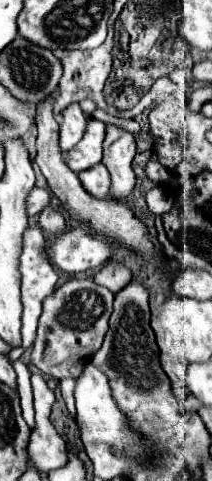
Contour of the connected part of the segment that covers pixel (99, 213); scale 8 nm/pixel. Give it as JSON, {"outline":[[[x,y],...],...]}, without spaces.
{"outline":[[[49,98],[43,104],[39,104],[37,106],[37,118],[35,118],[35,122],[37,122],[37,156],[35,156],[35,164],[39,166],[41,174],[45,176],[49,190],[61,200],[61,204],[71,214],[71,218],[91,226],[93,230],[97,230],[99,234],[103,234],[107,238],[113,238],[119,244],[123,244],[123,246],[127,246],[127,248],[151,258],[153,244],[147,238],[147,228],[143,226],[143,222],[139,222],[125,204],[121,204],[117,200],[111,200],[111,198],[95,198],[95,196],[87,194],[87,190],[79,182],[77,174],[73,170],[69,170],[67,164],[63,162],[63,152],[61,152],[59,142],[57,142],[59,124],[53,118],[51,104],[53,104],[53,98]]]}

